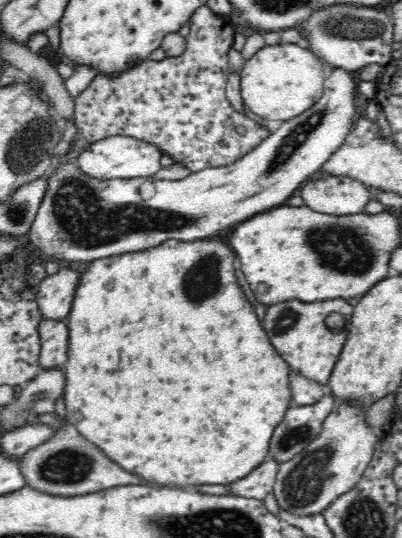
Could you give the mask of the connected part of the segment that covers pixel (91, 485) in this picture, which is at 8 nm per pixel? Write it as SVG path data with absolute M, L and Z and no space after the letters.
M67 422L62 424L62 431L56 433L48 443L27 451L19 459L19 464L27 485L38 491L62 497L96 493L123 485L150 485L148 481L142 481L142 477L126 473L120 465L114 465L110 457L106 457L94 443L86 441L86 437L82 437L82 434Z

